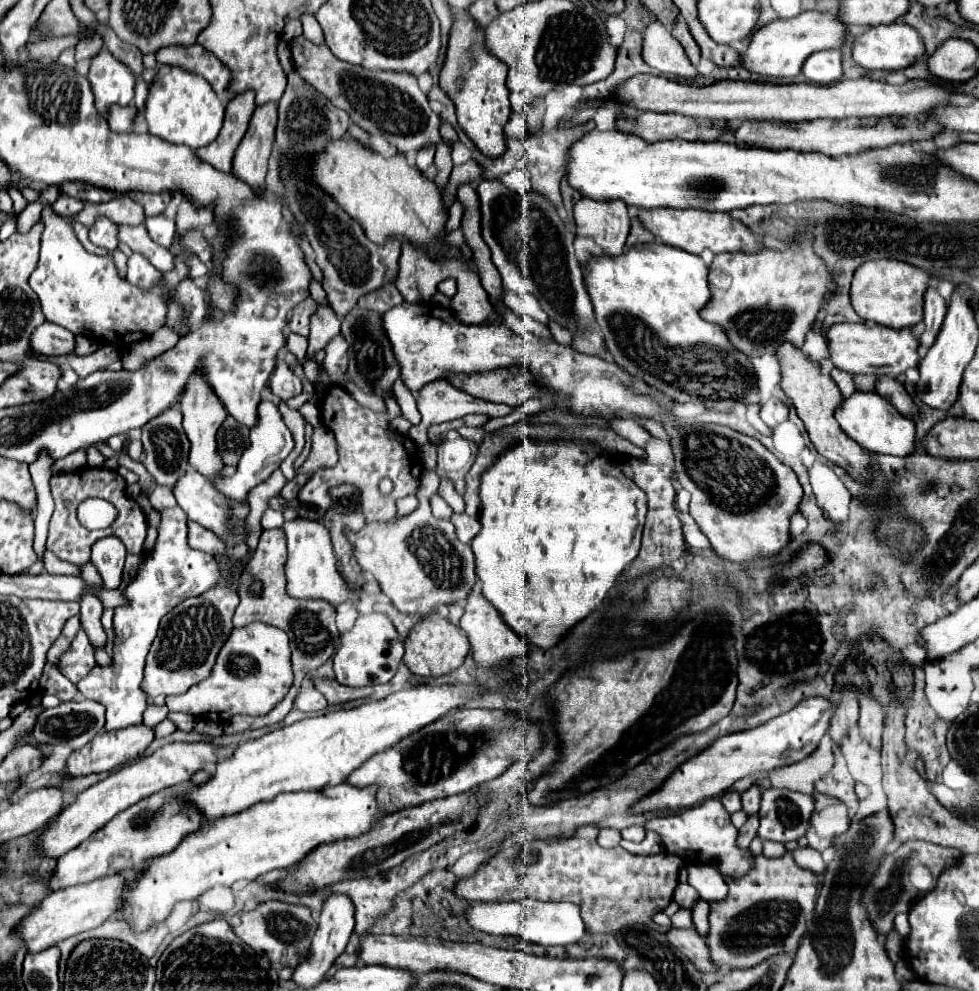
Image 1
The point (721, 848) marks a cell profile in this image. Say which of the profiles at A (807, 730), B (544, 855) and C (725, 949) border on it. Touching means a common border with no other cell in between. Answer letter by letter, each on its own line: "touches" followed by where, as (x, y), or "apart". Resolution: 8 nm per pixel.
A: touches (690, 806)
B: touches (669, 852)
C: touches (745, 874)

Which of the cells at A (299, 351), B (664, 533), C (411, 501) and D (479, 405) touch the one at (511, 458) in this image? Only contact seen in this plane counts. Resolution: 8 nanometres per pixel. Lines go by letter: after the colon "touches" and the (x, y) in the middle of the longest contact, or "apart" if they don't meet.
A: apart
B: touches (645, 516)
C: apart
D: apart

